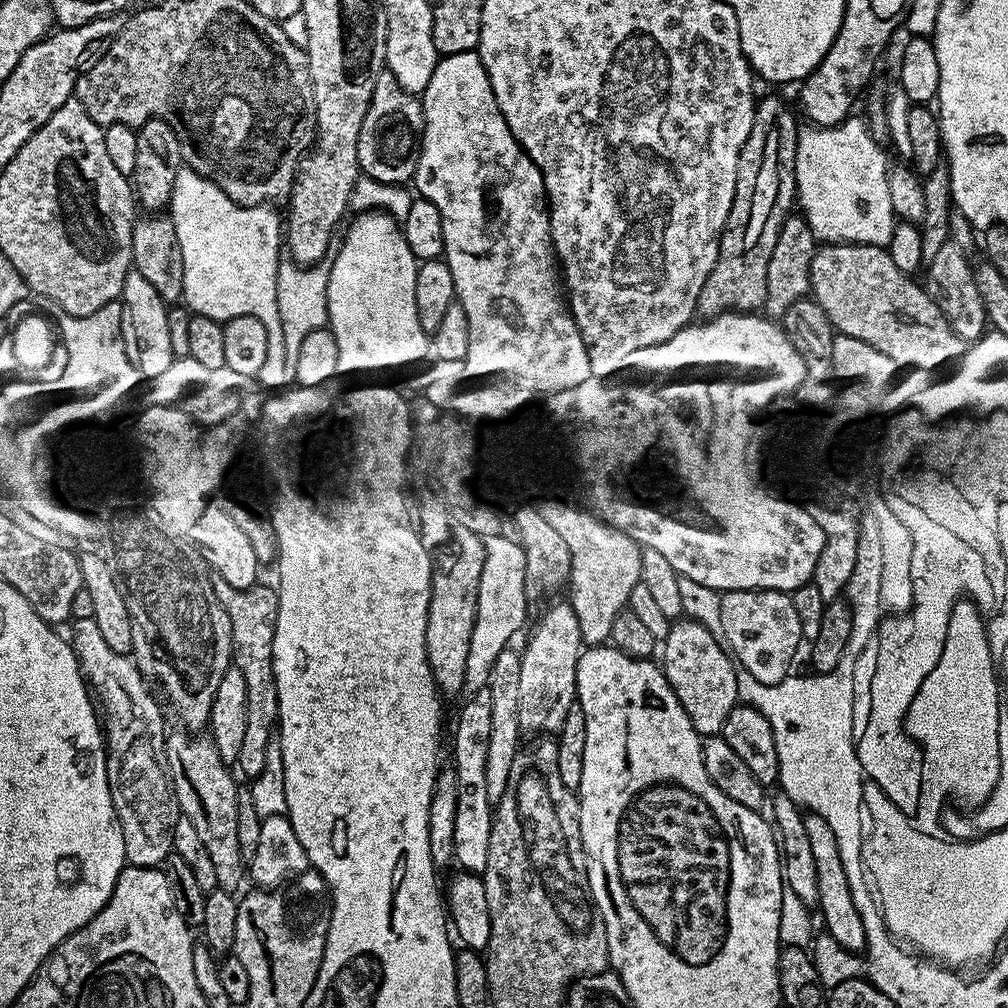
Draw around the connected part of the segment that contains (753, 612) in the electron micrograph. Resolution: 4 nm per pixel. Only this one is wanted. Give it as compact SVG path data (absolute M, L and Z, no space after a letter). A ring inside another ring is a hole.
M738 590L721 595L723 639L735 663L745 668L758 682L777 684L793 671L791 658L802 641L798 613L787 592Z

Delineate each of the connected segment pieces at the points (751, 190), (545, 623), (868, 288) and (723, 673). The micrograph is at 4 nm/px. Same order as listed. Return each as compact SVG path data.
M776 96L757 103L750 134L736 163L736 189L731 189L728 217L720 233L718 258L702 282L696 316L711 318L723 312L755 313L766 302L766 269L782 222L794 208L796 194L796 116Z
M552 604L548 613L532 628L528 645L522 648L522 678L519 697L520 726L525 733L556 734L576 698L576 671L582 651L578 618L571 604Z
M824 244L817 247L814 254L812 265L810 266L810 278L812 279L811 295L818 302L818 306L822 306L822 310L826 310L826 318L830 318L833 329L839 335L862 338L862 342L867 342L869 346L874 346L874 350L882 350L882 354L887 354L889 358L894 358L894 362L901 370L917 368L920 372L932 372L935 368L940 368L943 364L950 363L951 360L954 360L954 362L959 361L965 355L965 345L954 334L954 330L950 326L944 311L932 301L932 296L928 293L927 287L923 283L915 284L917 281L913 277L908 276L902 270L898 270L898 266L894 266L894 261L890 258L887 248L879 248L873 244Z
M687 618L677 619L673 623L668 636L662 642L662 652L663 648L664 676L674 690L682 710L686 710L686 718L690 718L694 730L701 737L721 735L730 710L738 703L737 665L733 657L717 636L706 630L706 626Z

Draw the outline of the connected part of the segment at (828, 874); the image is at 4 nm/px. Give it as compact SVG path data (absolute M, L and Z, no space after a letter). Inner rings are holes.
M805 815L806 839L810 841L810 850L814 853L814 871L818 873L818 898L816 904L820 908L820 916L824 919L827 935L838 942L848 952L860 954L867 949L866 926L862 926L862 914L858 914L858 906L854 906L854 894L850 894L850 878L846 878L846 866L842 866L842 854L838 850L838 838L834 838L834 830L826 826L820 816Z

